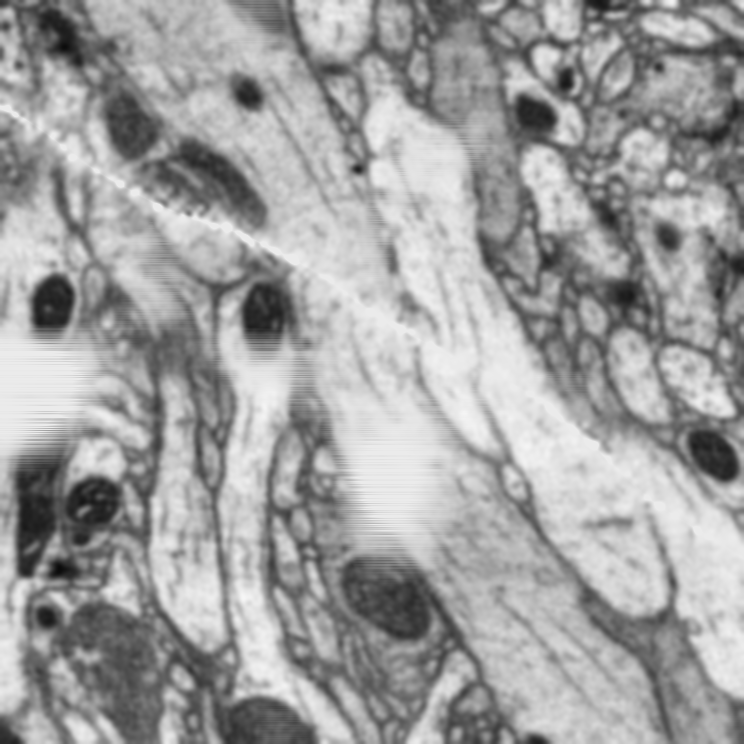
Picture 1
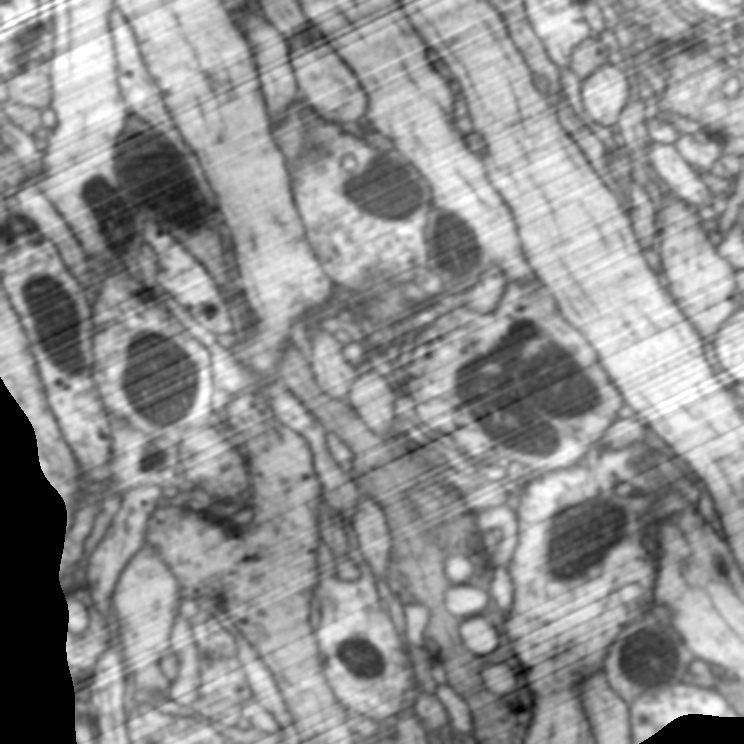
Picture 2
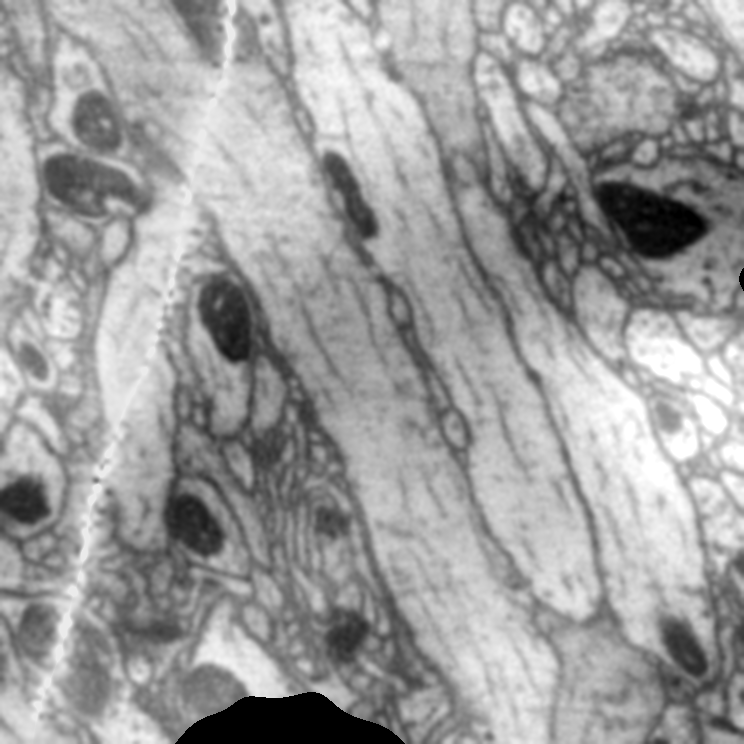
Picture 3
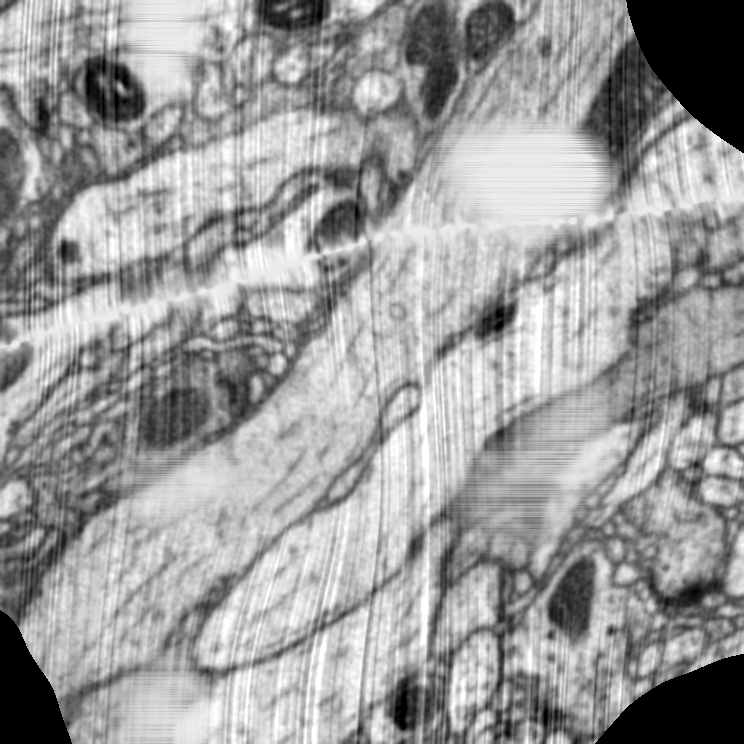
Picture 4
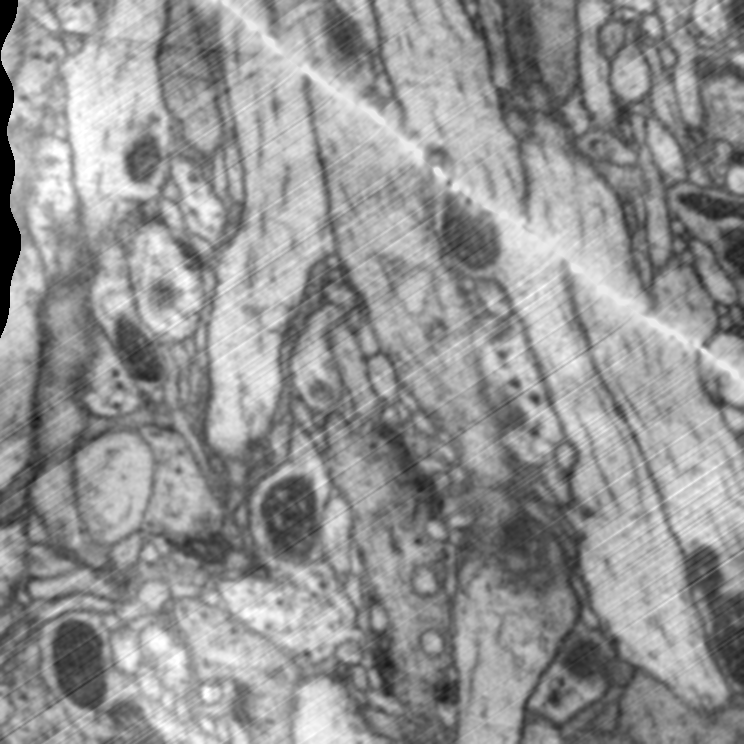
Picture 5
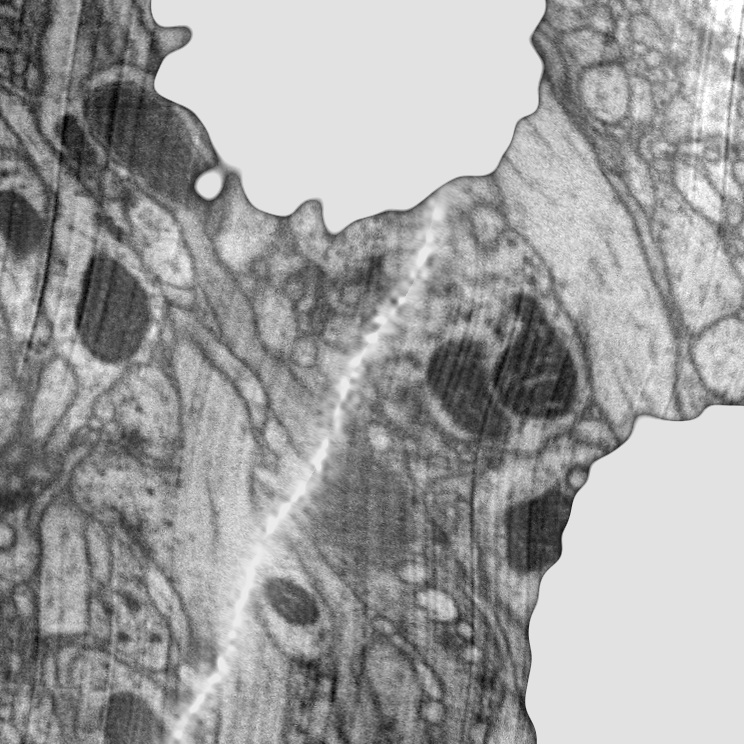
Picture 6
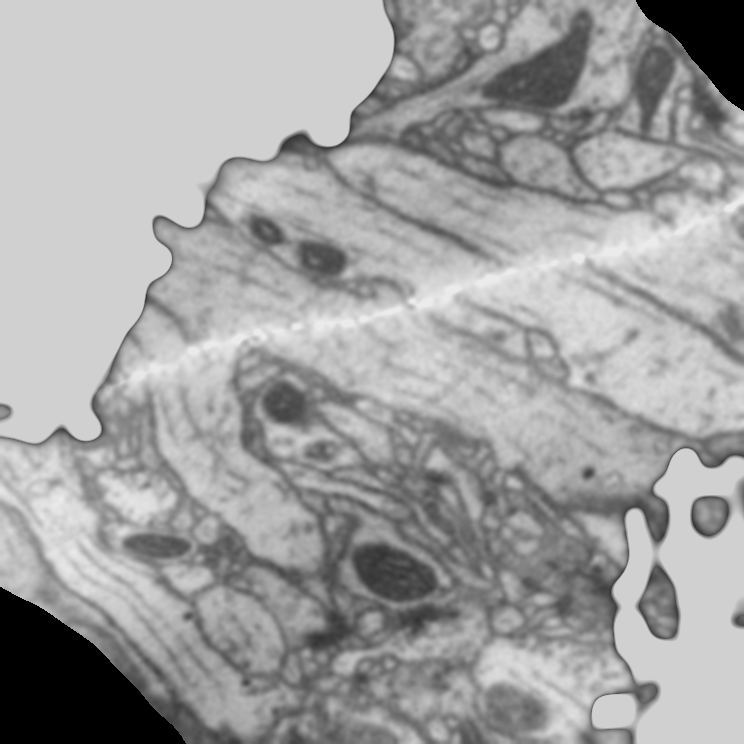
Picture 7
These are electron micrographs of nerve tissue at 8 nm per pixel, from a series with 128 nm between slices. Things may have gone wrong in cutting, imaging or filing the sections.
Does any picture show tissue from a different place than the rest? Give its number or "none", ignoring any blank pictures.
none

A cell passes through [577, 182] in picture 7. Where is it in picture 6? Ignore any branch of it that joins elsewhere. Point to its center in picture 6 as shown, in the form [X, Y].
[705, 288]

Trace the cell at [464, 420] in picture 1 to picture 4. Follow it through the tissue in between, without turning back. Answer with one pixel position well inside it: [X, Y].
[406, 401]

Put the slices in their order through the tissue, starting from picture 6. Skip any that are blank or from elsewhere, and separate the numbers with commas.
6, 2, 5, 7, 3, 4, 1

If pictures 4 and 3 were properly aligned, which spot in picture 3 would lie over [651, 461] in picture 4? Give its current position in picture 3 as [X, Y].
[536, 110]

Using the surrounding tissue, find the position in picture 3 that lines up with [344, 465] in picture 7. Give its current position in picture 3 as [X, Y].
[232, 402]

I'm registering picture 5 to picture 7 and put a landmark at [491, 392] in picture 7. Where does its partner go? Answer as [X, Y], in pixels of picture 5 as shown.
[487, 450]

